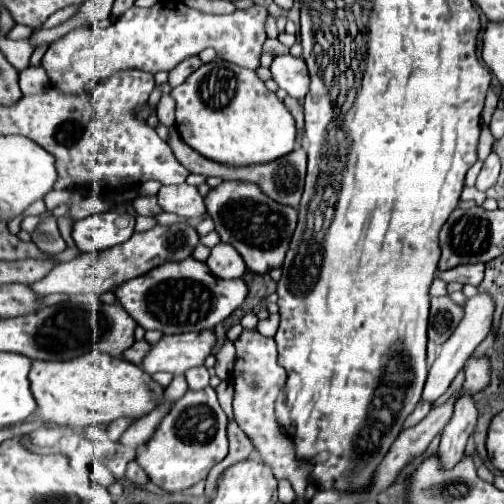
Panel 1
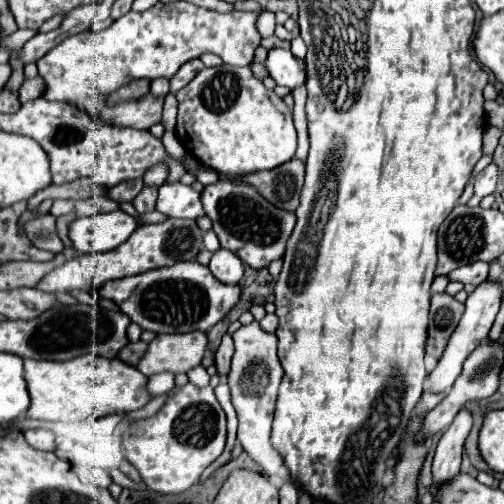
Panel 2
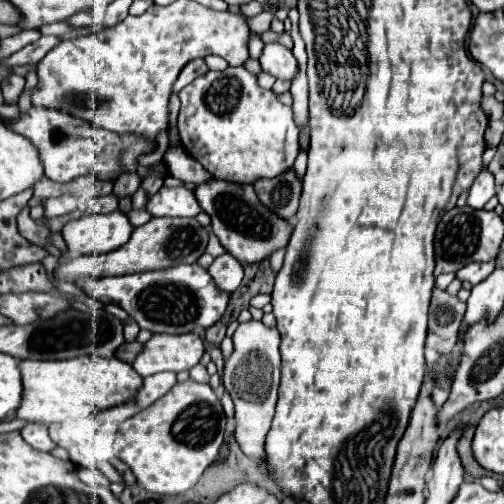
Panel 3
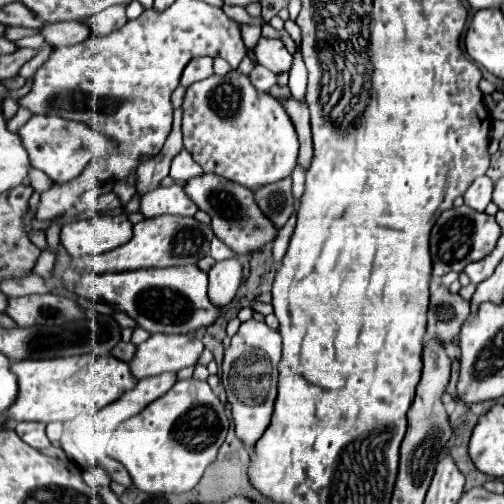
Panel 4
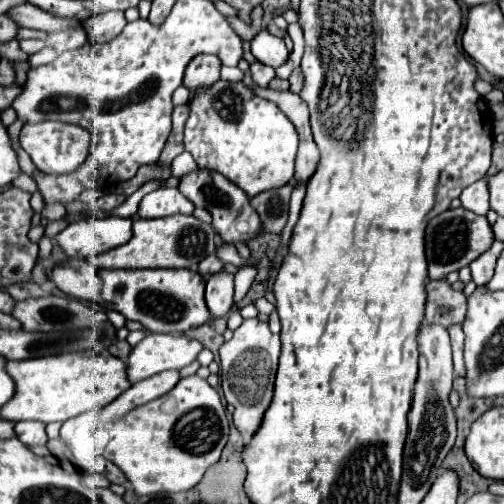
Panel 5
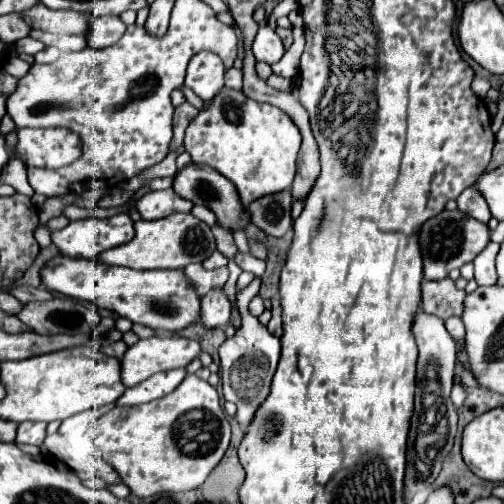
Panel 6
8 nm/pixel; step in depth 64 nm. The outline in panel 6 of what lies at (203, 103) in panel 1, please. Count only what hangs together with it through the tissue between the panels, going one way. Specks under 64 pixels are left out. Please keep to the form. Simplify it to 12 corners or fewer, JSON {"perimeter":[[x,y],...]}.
{"perimeter":[[222,88],[192,120],[194,162],[246,210],[290,190],[302,136],[280,108]]}

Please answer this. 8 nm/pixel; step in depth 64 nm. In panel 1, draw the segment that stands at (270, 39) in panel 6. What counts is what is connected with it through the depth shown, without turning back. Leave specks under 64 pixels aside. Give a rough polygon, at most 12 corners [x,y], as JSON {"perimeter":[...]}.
{"perimeter":[[276,54],[274,82],[292,98],[304,98],[310,76],[302,58]]}

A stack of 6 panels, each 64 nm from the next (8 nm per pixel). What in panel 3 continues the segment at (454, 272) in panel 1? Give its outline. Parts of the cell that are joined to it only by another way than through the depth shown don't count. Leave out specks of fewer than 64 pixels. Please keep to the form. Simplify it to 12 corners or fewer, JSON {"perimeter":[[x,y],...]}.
{"perimeter":[[496,260],[472,262],[456,272],[458,280],[482,282],[496,268]]}

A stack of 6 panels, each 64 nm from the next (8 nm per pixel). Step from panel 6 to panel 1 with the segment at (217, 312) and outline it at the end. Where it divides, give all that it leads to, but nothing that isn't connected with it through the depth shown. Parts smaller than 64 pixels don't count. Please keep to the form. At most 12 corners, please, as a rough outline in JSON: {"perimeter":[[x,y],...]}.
{"perimeter":[[224,242],[206,264],[216,278],[242,278],[244,260]]}

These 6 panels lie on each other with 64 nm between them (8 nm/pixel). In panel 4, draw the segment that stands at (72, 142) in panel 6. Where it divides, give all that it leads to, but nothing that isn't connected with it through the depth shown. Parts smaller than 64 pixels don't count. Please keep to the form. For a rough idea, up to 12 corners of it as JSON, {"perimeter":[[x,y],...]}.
{"perimeter":[[32,116],[20,140],[50,180],[76,178],[112,140],[60,116]]}

